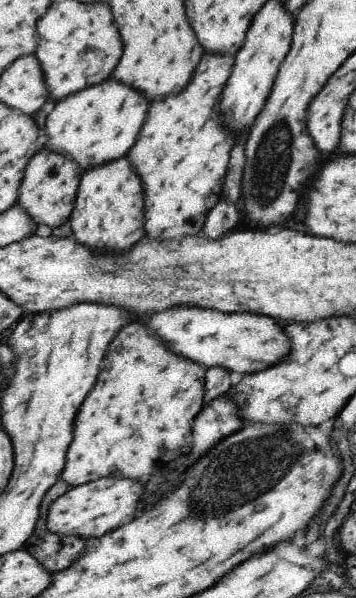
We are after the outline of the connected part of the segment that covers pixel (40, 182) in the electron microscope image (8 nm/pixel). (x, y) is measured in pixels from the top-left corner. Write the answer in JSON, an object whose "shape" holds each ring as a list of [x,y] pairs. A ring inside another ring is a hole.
{"shape":[[[48,148],[40,150],[40,154],[36,154],[36,158],[32,158],[28,170],[24,170],[20,202],[16,206],[22,206],[36,224],[46,224],[50,228],[56,228],[56,226],[68,222],[68,218],[74,210],[74,204],[76,204],[76,194],[80,188],[82,172],[84,172],[82,166],[74,158],[52,152]]]}

